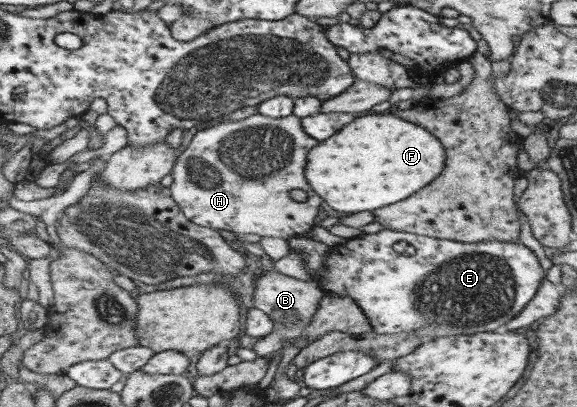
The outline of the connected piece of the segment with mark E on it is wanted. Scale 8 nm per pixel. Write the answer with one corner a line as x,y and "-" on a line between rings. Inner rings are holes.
388,229
350,238
344,244
332,247
326,265
326,276
318,278
322,288
332,296
350,295
354,298
372,321
374,332
389,336
434,326
430,330
432,338
494,331
498,324
508,322
528,304
546,270
520,242
492,240
463,243
-
402,240
415,248
413,255
404,256
394,250
394,244

